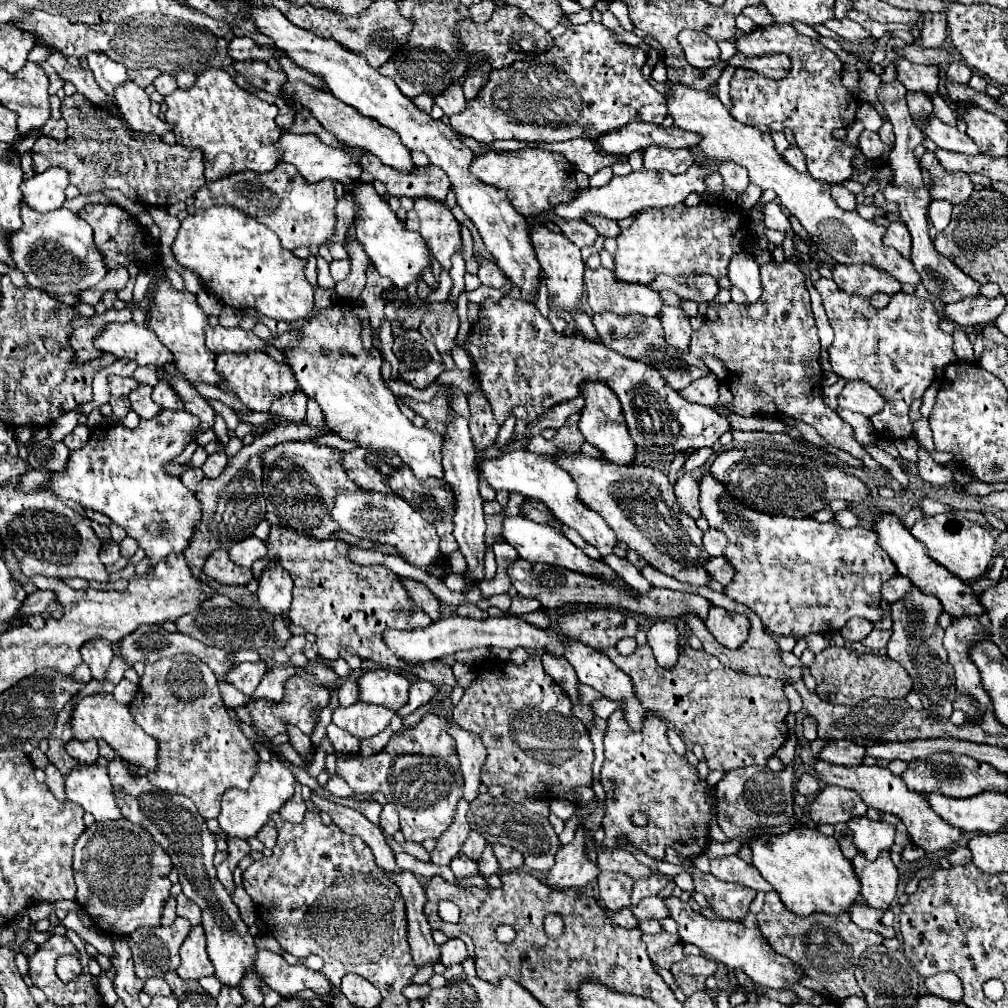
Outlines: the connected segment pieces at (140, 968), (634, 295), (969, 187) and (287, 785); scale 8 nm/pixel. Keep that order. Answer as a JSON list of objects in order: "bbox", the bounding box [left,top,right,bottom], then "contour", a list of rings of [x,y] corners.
[{"bbox":[126,917,190,981],"contour":[[[176,917],[176,921],[168,927],[138,929],[136,933],[128,935],[126,941],[134,955],[136,975],[146,981],[150,975],[176,971],[176,967],[180,965],[178,949],[190,931],[190,921]]]},{"bbox":[584,269,664,317],"contour":[[[586,269],[584,285],[592,313],[612,311],[620,317],[632,313],[640,317],[660,317],[662,313],[664,301],[658,291],[652,291],[646,285],[616,285],[610,269]]]},{"bbox":[920,151,974,205],"contour":[[[932,151],[924,153],[924,157],[920,159],[920,165],[930,169],[930,173],[932,173],[932,183],[934,183],[932,199],[946,199],[952,205],[958,205],[972,195],[974,183],[970,181],[970,175],[966,175],[966,173],[944,173]]]},{"bbox":[218,753,298,839],"contour":[[[272,753],[272,759],[268,763],[258,761],[256,763],[256,775],[252,777],[250,787],[246,791],[228,789],[222,795],[222,813],[218,815],[218,823],[220,823],[222,831],[228,837],[240,837],[240,839],[256,837],[256,833],[266,825],[270,813],[278,811],[294,795],[296,783],[298,783],[296,775],[280,761],[280,757],[276,753]]]}]

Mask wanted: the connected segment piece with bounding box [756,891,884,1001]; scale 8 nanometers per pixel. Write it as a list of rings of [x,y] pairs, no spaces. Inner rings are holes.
[[[776,891],[766,893],[764,907],[756,915],[756,919],[758,919],[758,929],[770,943],[770,947],[780,955],[790,957],[792,961],[796,961],[796,965],[800,965],[806,971],[804,987],[820,995],[836,997],[832,1001],[842,1001],[850,995],[864,999],[854,977],[856,961],[870,945],[880,945],[884,941],[882,935],[860,929],[850,921],[848,915],[824,917],[822,913],[814,913],[812,917],[796,917],[792,911],[784,907]]]

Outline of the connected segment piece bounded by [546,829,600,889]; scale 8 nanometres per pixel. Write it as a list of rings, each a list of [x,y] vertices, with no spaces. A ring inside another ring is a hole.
[[[582,829],[576,831],[576,837],[570,845],[562,845],[556,853],[556,865],[548,871],[546,883],[552,889],[570,889],[584,887],[598,877],[596,865],[584,857],[584,835]]]

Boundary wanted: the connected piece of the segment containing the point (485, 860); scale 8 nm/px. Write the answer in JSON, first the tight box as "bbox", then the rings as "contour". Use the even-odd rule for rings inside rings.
{"bbox":[478,847,498,877],"contour":[[[488,847],[484,849],[482,857],[478,859],[478,869],[480,869],[480,875],[484,875],[484,877],[490,877],[490,875],[498,873],[498,861],[496,861],[492,849],[488,849]]]}

